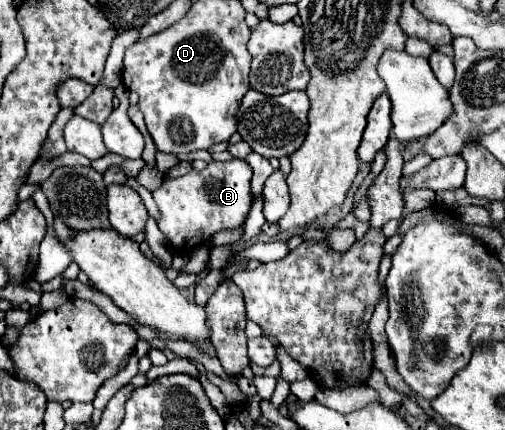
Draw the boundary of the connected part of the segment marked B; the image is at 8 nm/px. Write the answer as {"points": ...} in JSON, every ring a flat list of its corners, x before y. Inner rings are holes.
{"points":[[232,158,228,162,210,160,200,172,190,170,186,176,164,180,164,184,152,192,160,208,160,230,174,248,192,248,206,242,220,230,238,228,250,210,250,166,246,160]]}

